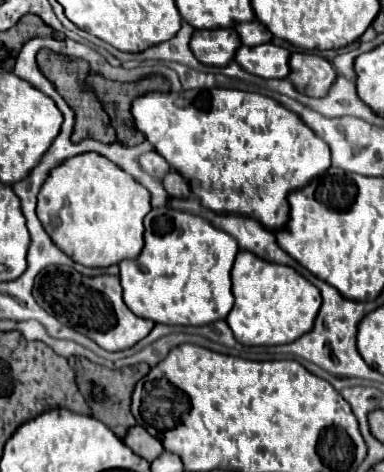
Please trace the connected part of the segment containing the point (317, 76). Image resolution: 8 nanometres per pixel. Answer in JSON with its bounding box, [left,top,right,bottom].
[289,53,337,97]

